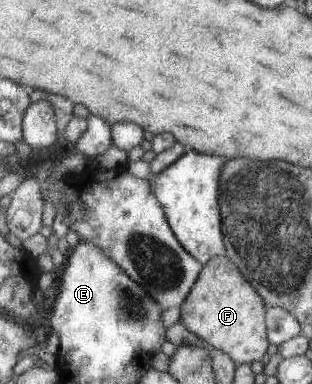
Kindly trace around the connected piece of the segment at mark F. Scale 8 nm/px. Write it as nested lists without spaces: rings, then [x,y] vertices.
[[[228,256],[214,257],[202,269],[184,305],[180,320],[208,346],[229,354],[237,365],[262,360],[270,348],[265,299]]]

